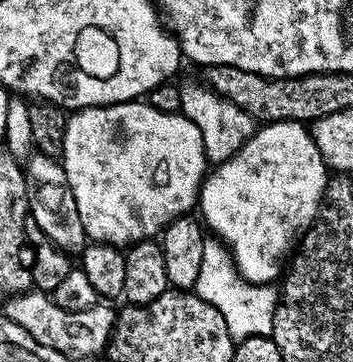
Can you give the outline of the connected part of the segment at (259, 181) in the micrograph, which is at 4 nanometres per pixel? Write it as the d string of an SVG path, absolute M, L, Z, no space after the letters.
M302 122L269 123L256 129L237 153L218 164L204 178L197 207L203 210L201 219L206 230L227 248L236 272L248 283L271 285L284 274L289 256L310 229L315 214L319 212L319 202L328 178L327 163L321 157L310 130Z

